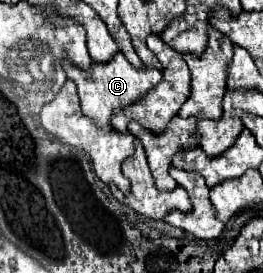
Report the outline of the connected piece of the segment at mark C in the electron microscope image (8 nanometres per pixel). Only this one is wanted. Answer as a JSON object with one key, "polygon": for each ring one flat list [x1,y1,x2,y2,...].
{"polygon":[[118,53,108,65,92,63,92,75,86,75,84,71,70,65,68,61,64,67,64,73,78,87,82,113,88,119,94,119,94,125,98,125,98,127,110,127,112,113,116,107,130,107,132,103,138,103,150,89,154,89,162,81,162,73,158,69,148,69,148,67,136,69,126,61,126,57,122,53]]}

